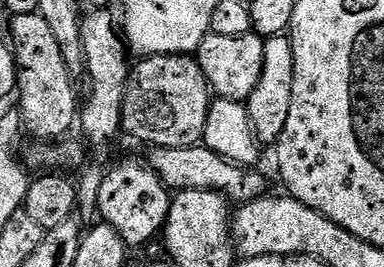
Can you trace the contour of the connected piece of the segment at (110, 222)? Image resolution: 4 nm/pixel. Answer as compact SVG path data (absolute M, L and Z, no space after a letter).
M145 161L142 162L122 162L119 166L110 166L104 176L104 184L100 184L100 200L98 201L98 216L105 225L111 226L123 244L128 248L142 246L145 242L150 242L154 237L163 233L168 212L170 211L171 191L166 189L166 185L160 180L160 176Z

